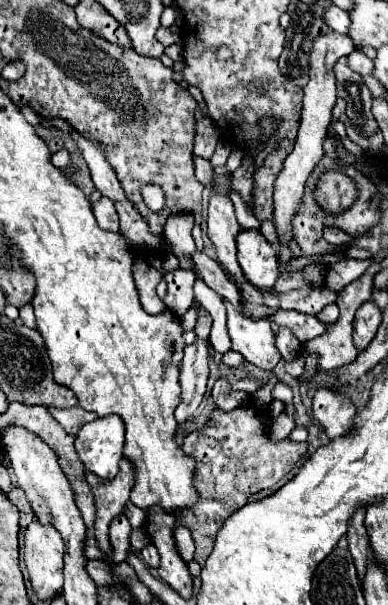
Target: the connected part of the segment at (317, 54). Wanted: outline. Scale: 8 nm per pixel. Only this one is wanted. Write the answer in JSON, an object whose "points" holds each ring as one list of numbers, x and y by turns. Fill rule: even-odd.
{"points":[[327,31,327,33,321,33,315,41,313,41,313,47,311,47,311,55,309,55,309,83,303,87,303,109,301,109,301,125,299,125,299,133,297,133,297,141,295,141,295,147,293,151,287,155,285,163,283,163,283,169,275,181,275,213,273,213,273,219,275,219,275,229,277,229,277,235,283,239,283,241,291,241,291,221,297,213,297,207,301,205,301,195,303,195,303,189,305,189,305,181,307,177,311,175,313,167,321,161,323,157,323,141,329,133,327,125,331,123,331,109,335,105,335,99,337,99,337,87,335,87,335,73,333,73,333,67,335,63,349,55,353,51,353,43,351,43,351,37,349,35,343,35,343,33,337,33,337,31]]}

